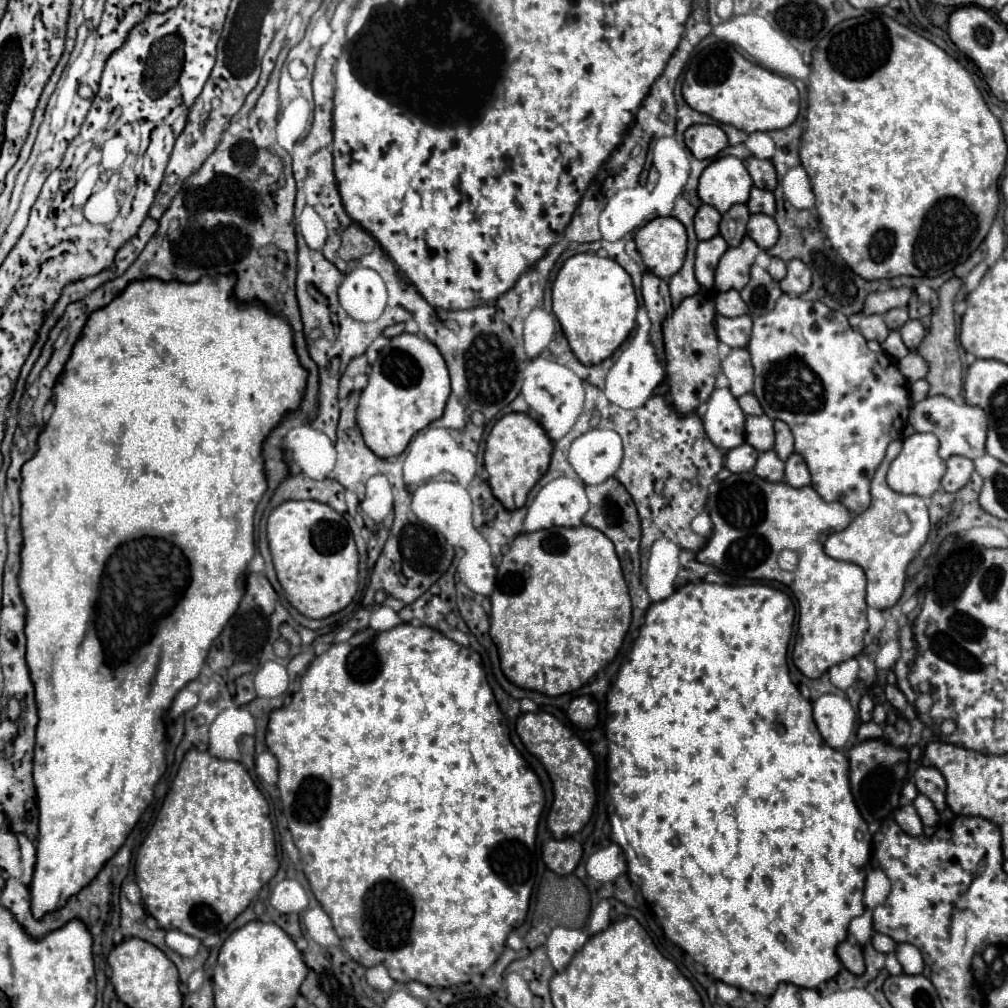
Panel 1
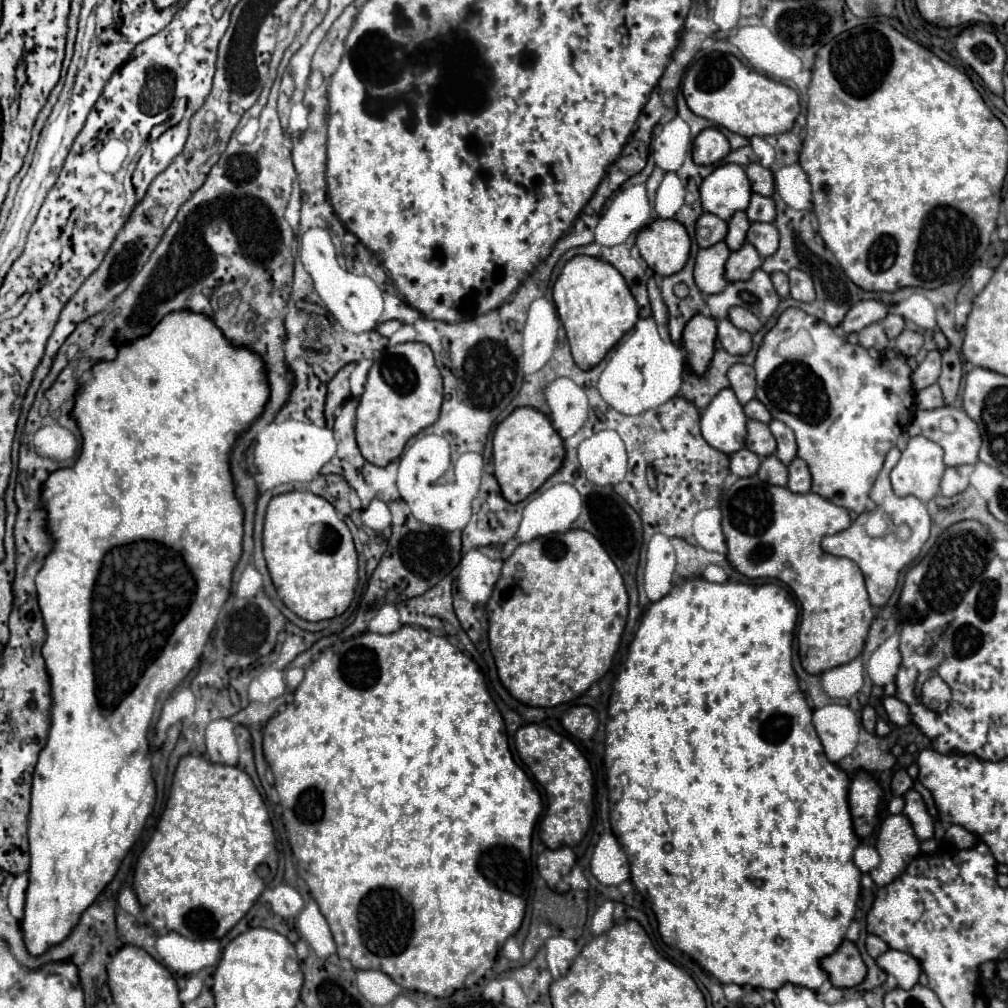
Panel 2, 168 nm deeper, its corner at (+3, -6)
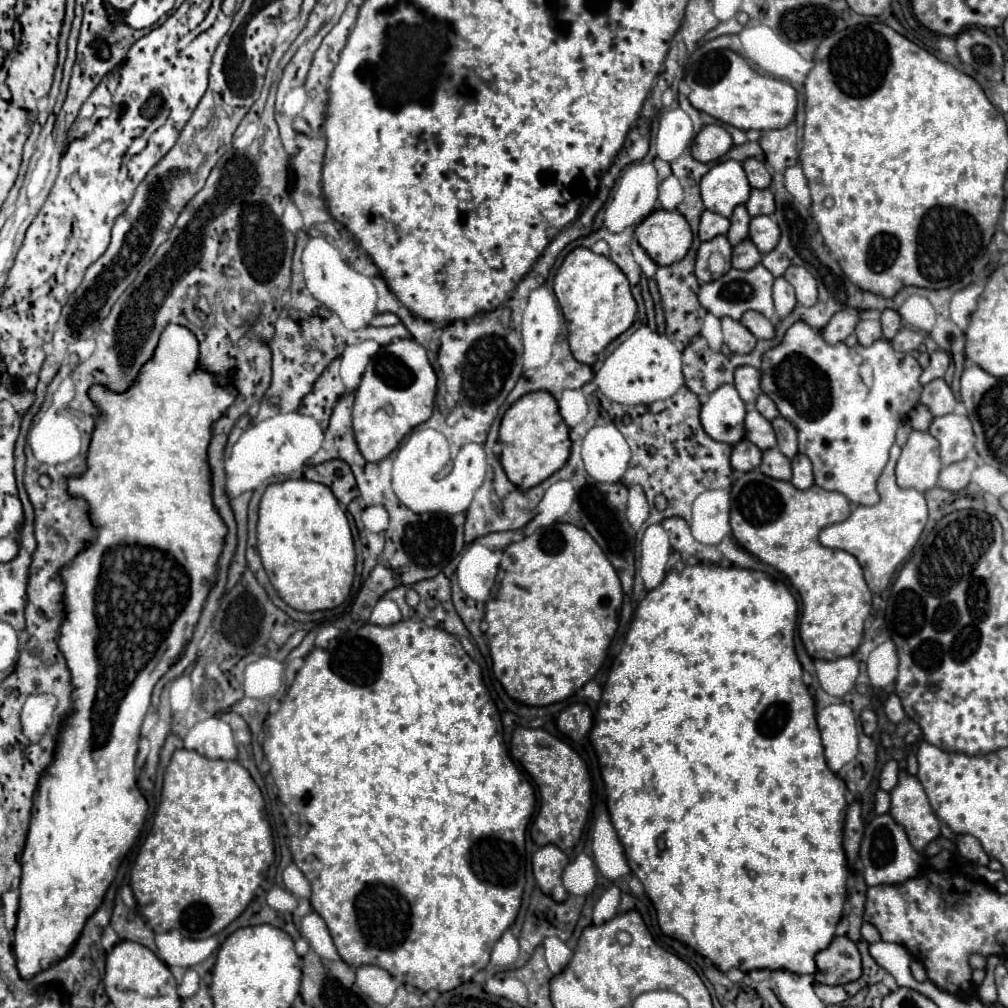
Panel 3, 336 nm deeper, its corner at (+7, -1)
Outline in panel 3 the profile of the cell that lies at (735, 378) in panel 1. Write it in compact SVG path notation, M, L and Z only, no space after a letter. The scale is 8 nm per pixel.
M740 366L734 374L734 380L736 380L734 386L736 386L740 398L746 404L754 406L756 398L762 394L762 390L760 390L760 370L756 370L752 366Z

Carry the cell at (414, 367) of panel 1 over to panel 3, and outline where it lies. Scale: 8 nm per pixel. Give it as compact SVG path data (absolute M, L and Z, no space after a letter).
M412 338L394 340L380 348L368 364L356 390L352 408L352 428L360 452L368 462L386 458L402 438L432 416L436 396L436 374L426 358L424 346Z

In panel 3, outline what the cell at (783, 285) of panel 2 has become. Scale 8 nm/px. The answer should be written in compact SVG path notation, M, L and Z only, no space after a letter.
M776 278L774 282L774 304L776 304L776 312L780 318L786 318L796 306L794 290L784 278Z

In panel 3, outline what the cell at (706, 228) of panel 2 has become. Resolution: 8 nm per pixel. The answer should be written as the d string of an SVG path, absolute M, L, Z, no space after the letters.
M706 210L702 214L702 220L700 220L700 232L698 232L698 236L700 236L702 242L704 240L712 240L712 238L716 238L720 234L726 234L728 226L730 226L728 218L724 218L724 216L716 214L716 212Z

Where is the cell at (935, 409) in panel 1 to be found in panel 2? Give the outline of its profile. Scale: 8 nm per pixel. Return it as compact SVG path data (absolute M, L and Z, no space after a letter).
M938 407L938 409L918 409L914 413L914 419L908 425L908 435L924 435L926 439L932 439L944 449L944 463L948 467L956 465L966 465L966 463L976 463L978 461L978 451L980 451L980 431L972 419L964 413L964 409L958 407Z

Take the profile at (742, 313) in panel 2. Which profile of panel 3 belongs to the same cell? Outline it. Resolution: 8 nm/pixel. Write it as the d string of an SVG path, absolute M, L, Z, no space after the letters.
M748 310L742 320L740 320L756 338L764 338L764 340L772 340L776 336L774 332L774 324L762 316L760 312L754 312L754 310Z

